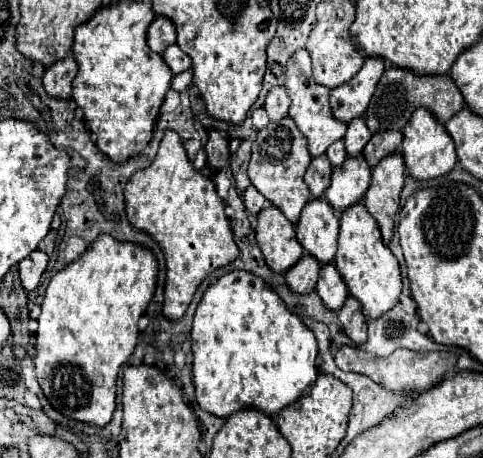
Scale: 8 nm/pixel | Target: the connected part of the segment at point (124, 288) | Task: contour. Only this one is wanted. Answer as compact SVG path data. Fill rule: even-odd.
M100 235L92 245L88 245L80 259L66 265L50 279L42 301L42 313L38 317L38 353L34 365L42 393L64 417L96 427L104 427L112 419L116 409L116 377L138 345L138 319L154 295L156 273L158 265L152 251L134 243L116 241L110 235Z

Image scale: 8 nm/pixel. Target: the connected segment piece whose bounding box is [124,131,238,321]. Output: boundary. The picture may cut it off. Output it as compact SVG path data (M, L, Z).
M166 131L154 161L132 175L124 189L126 217L138 231L146 231L160 247L166 259L166 289L164 317L180 321L194 297L198 285L214 269L232 263L238 257L238 247L224 213L224 203L218 197L214 183L192 169L184 145L174 131Z

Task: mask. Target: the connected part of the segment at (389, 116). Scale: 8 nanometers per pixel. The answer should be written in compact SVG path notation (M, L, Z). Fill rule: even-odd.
M390 65L384 69L384 75L378 83L378 89L376 89L366 113L364 113L366 125L372 133L380 133L380 131L388 131L388 129L400 131L408 123L410 115L420 107L428 109L444 125L464 107L464 99L448 75L416 77L412 71Z

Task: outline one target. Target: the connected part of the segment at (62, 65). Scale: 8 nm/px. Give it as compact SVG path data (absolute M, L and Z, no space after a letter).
M70 55L66 59L54 63L54 67L46 69L46 73L42 77L42 85L44 85L46 93L54 99L70 99L72 79L74 79L76 71L78 71L78 65Z

